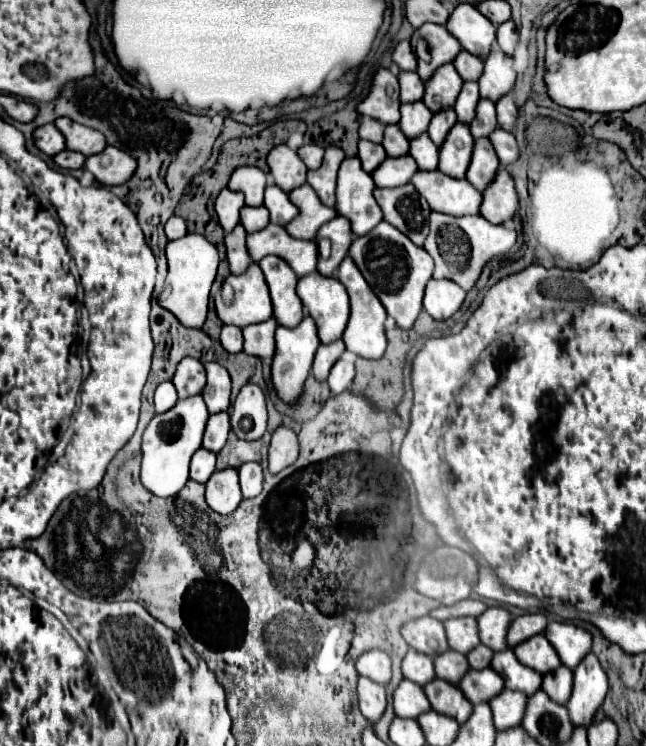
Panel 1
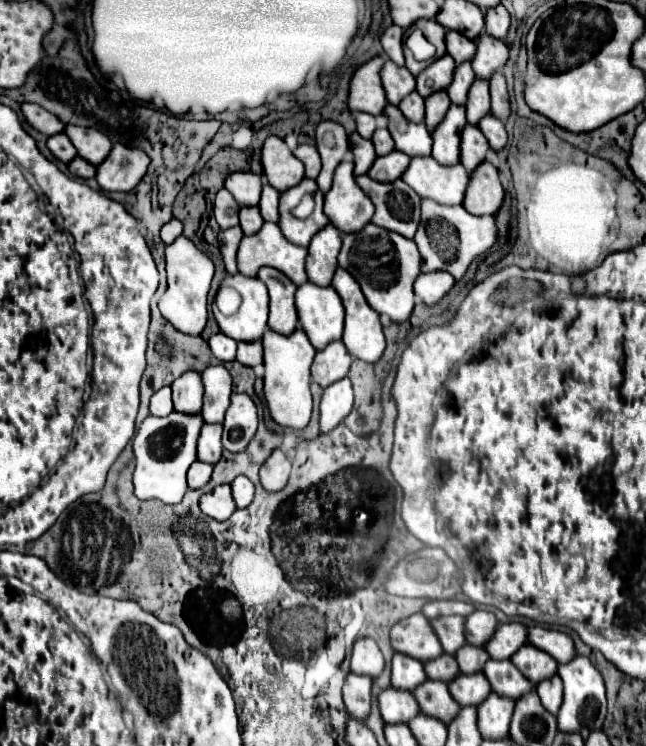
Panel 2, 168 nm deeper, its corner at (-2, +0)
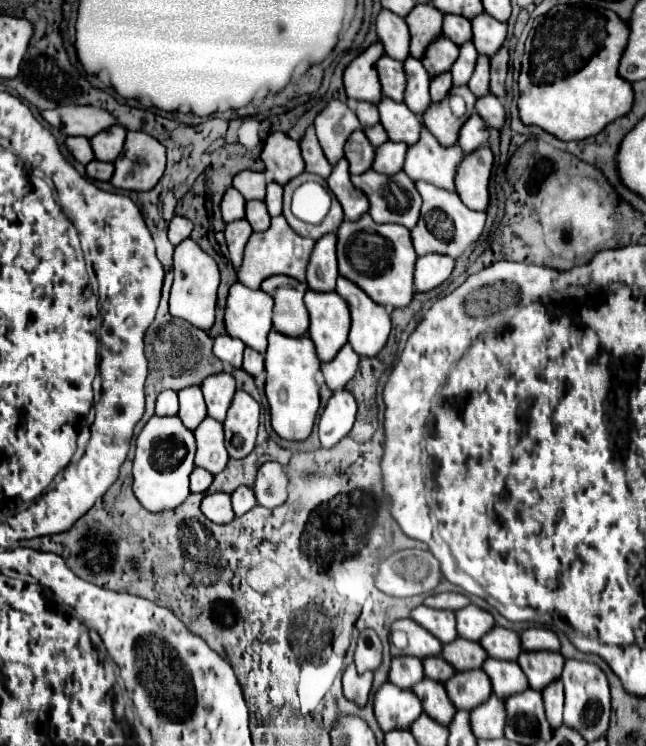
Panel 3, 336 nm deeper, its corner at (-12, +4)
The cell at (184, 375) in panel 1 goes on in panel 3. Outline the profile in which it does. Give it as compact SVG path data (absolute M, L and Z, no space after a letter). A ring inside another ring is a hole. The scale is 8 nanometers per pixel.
M188 386L188 388L178 392L178 398L180 398L180 412L178 412L178 416L182 418L182 422L190 430L194 430L208 416L202 388L200 386Z

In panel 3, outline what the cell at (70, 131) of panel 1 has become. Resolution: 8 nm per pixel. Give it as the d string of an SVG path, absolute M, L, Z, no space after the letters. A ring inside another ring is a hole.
M110 126L102 132L98 132L92 140L90 146L94 150L94 156L102 162L114 162L118 158L118 154L122 152L124 146L124 138L126 138L126 130L122 126Z

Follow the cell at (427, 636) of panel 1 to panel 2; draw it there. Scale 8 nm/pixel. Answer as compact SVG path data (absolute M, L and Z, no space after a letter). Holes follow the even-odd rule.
M412 614L400 620L390 630L390 638L394 652L418 658L420 662L434 660L444 652L442 644L438 644L438 636L434 636L434 630L430 628L430 622L424 618L424 614Z

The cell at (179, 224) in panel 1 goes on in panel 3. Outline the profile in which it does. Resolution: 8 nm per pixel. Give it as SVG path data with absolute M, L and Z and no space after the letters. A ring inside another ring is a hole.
M182 216L172 218L170 228L168 228L168 238L174 246L178 246L184 238L188 238L190 232L192 232L192 222L188 218L182 218Z

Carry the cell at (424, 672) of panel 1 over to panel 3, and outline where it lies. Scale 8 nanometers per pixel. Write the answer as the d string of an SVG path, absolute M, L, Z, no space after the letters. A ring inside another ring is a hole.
M396 656L392 658L392 668L388 674L388 680L404 690L410 690L424 678L424 668L420 658L412 656Z

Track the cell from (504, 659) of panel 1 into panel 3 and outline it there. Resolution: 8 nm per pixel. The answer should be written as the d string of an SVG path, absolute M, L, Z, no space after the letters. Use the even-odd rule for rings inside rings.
M488 658L482 670L488 674L492 682L492 690L500 698L508 698L512 694L518 694L520 690L528 690L528 678L520 670L518 662Z

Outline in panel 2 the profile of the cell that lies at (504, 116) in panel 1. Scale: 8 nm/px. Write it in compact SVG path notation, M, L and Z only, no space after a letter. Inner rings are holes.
M498 70L498 74L494 74L494 78L490 78L490 112L506 122L508 114L510 114L510 100L508 100L508 90L506 90L506 80L502 76L502 72Z

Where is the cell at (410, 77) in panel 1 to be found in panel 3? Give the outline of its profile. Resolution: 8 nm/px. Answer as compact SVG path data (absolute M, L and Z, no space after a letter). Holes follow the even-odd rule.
M382 56L376 68L378 68L380 84L382 84L382 94L396 100L396 102L402 102L404 92L406 92L404 64L398 60L392 60L388 56Z

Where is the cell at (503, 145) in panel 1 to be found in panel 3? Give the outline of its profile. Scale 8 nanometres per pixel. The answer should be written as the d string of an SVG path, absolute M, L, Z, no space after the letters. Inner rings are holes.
M488 94L484 98L476 100L476 112L484 118L484 122L488 126L492 126L494 130L502 130L506 124L506 112L504 106L500 104L500 100L494 94Z

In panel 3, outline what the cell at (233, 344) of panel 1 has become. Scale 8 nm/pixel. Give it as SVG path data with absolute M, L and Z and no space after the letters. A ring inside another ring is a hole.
M222 334L218 338L214 338L214 354L224 360L230 362L234 368L242 366L242 352L244 352L244 342L238 338L232 338L228 334Z

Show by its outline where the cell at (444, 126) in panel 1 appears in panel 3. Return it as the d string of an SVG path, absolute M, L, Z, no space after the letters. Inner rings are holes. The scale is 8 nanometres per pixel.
M450 72L432 78L432 82L430 82L432 102L442 102L442 100L448 96L450 88L452 88L452 76L450 76Z

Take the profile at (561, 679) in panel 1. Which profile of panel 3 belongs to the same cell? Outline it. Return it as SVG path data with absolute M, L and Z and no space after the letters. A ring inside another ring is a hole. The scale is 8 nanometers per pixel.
M556 680L548 684L544 690L544 706L548 714L548 722L552 722L552 728L558 728L562 724L562 708L564 708L564 686L562 680Z

